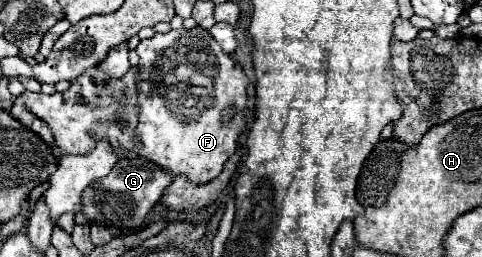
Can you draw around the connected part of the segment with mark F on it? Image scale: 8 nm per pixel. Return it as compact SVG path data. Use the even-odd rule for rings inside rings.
M201 26L193 30L179 28L167 34L155 34L151 40L141 40L139 54L139 126L137 134L143 142L141 156L155 162L163 170L173 174L187 174L191 182L209 182L221 170L223 164L237 150L237 140L247 126L247 76L243 68L221 52L217 40Z

